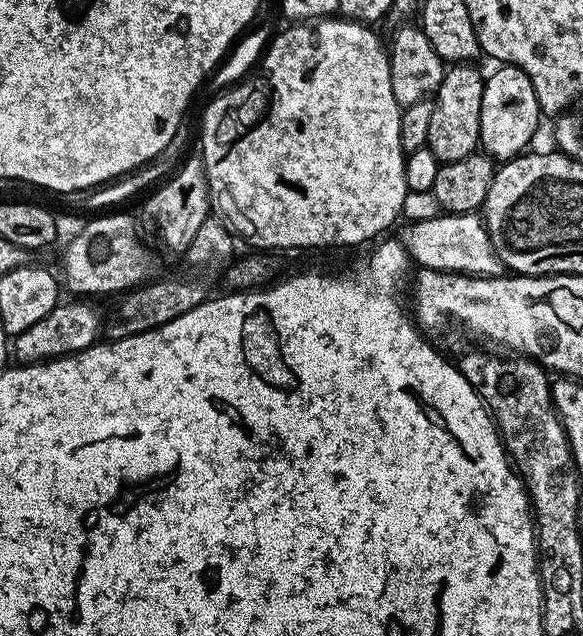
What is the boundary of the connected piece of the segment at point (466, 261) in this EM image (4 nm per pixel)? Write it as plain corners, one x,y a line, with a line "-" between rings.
478,212
452,213
427,217
407,225
401,234
404,254
416,261
416,266
435,269
438,273
474,275
477,277
504,276
505,266
493,251
482,216

